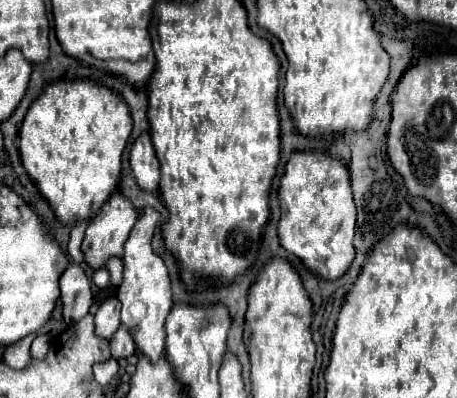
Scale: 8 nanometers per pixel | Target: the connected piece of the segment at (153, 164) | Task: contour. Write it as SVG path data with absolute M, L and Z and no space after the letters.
M143 133L141 137L135 139L135 143L131 147L129 163L131 163L131 173L143 191L157 191L159 189L161 163L157 159L157 153L153 149L149 133Z

